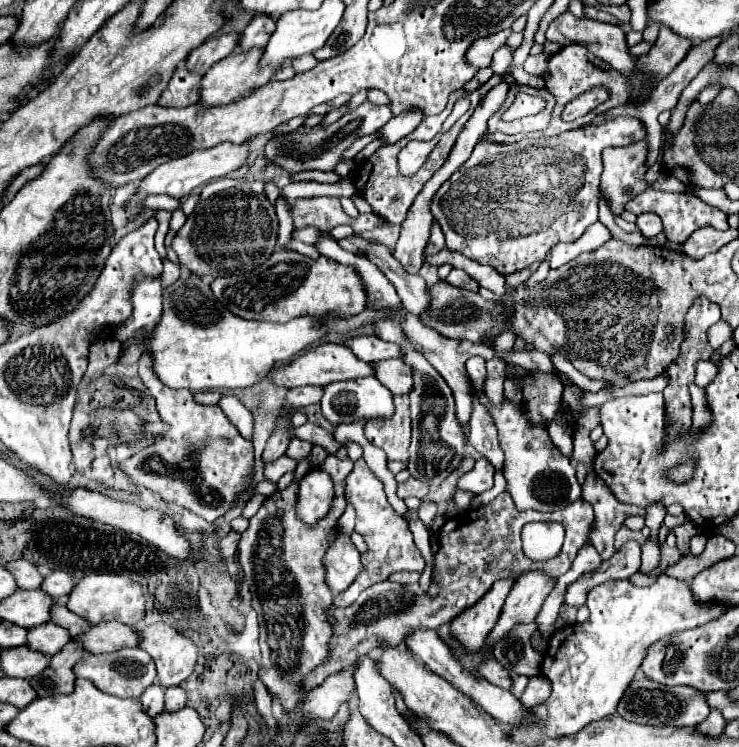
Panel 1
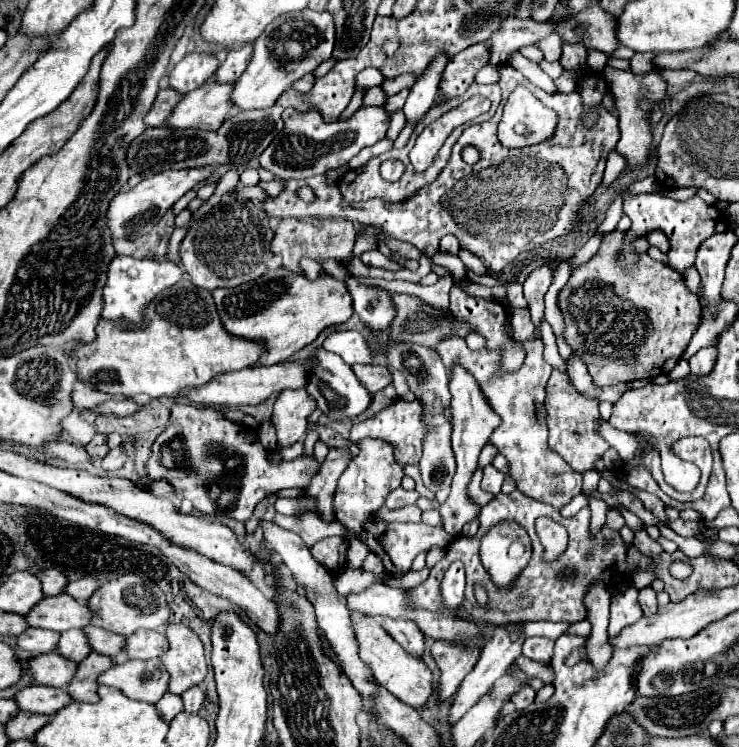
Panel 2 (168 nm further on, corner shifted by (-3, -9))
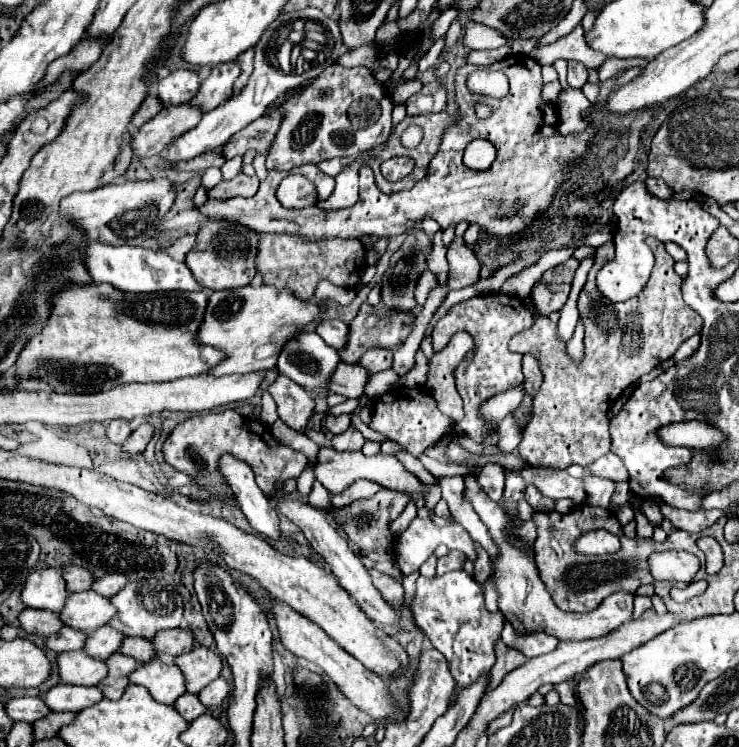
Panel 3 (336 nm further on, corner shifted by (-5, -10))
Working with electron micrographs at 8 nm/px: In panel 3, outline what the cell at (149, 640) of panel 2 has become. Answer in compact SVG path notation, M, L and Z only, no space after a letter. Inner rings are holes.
M173 628L167 632L159 632L159 636L155 636L153 640L157 654L171 654L171 656L191 652L195 642L197 640L189 628Z

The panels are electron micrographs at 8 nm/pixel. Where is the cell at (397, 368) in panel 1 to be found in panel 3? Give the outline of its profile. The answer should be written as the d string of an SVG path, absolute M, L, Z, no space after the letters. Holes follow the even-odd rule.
M339 362L327 384L327 390L349 398L359 398L363 394L365 382L367 382L367 372L363 372L363 368L359 368L357 364Z

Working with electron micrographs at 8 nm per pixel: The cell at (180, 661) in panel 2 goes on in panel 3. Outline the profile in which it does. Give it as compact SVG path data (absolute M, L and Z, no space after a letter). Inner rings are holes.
M197 644L189 654L177 656L175 664L187 676L187 692L195 692L195 694L199 694L209 682L213 682L223 668L221 658L213 650L201 644Z

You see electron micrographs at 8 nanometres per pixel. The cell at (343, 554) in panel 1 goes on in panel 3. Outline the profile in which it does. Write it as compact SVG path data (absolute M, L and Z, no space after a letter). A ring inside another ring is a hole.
M453 570L433 578L419 576L417 596L411 604L411 610L415 614L417 626L449 662L449 670L455 680L455 692L449 700L449 704L453 706L461 690L491 672L495 664L495 654L491 654L491 648L495 648L501 638L505 616L501 612L491 614L485 608L481 586L465 570Z

